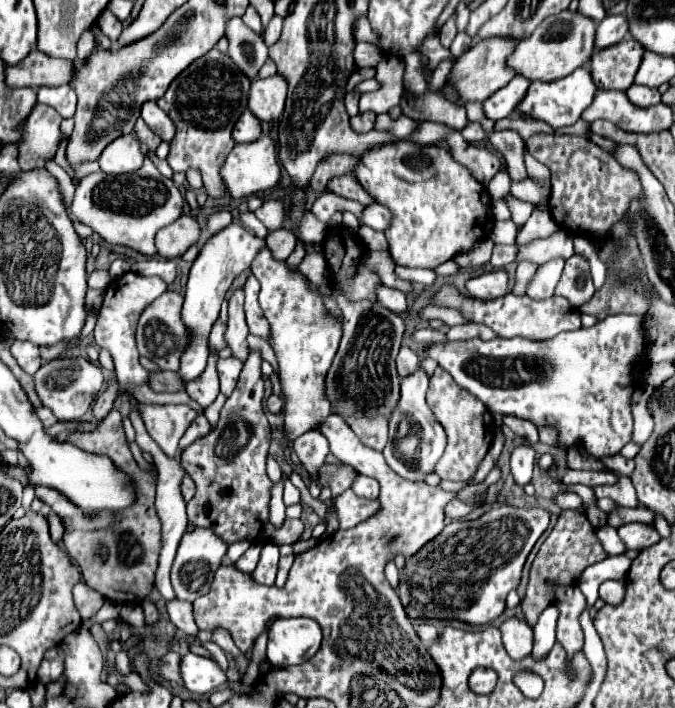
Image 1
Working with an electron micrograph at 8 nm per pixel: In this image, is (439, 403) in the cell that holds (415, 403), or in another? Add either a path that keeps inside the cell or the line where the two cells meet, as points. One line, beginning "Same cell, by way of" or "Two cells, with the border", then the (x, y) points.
Two cells, with the border (431, 378), (426, 393), (426, 403), (447, 435), (444, 454), (434, 465), (434, 472)

